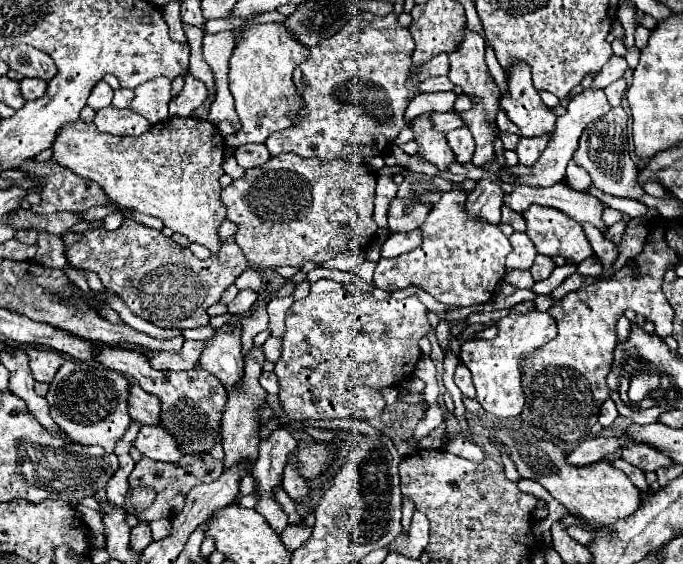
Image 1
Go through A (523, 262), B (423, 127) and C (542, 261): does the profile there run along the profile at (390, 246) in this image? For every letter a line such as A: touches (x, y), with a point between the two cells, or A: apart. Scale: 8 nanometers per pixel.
A: apart
B: apart
C: apart

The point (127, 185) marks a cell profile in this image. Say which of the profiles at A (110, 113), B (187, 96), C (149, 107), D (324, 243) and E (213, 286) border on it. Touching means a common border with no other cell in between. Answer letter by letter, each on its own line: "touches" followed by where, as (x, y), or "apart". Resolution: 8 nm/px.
A: touches (119, 134)
B: touches (179, 117)
C: touches (160, 122)
D: touches (222, 202)
E: touches (219, 248)

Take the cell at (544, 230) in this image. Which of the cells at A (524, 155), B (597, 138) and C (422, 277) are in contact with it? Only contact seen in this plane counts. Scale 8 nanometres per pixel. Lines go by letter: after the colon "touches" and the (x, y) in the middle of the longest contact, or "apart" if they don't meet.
A: apart
B: apart
C: apart

